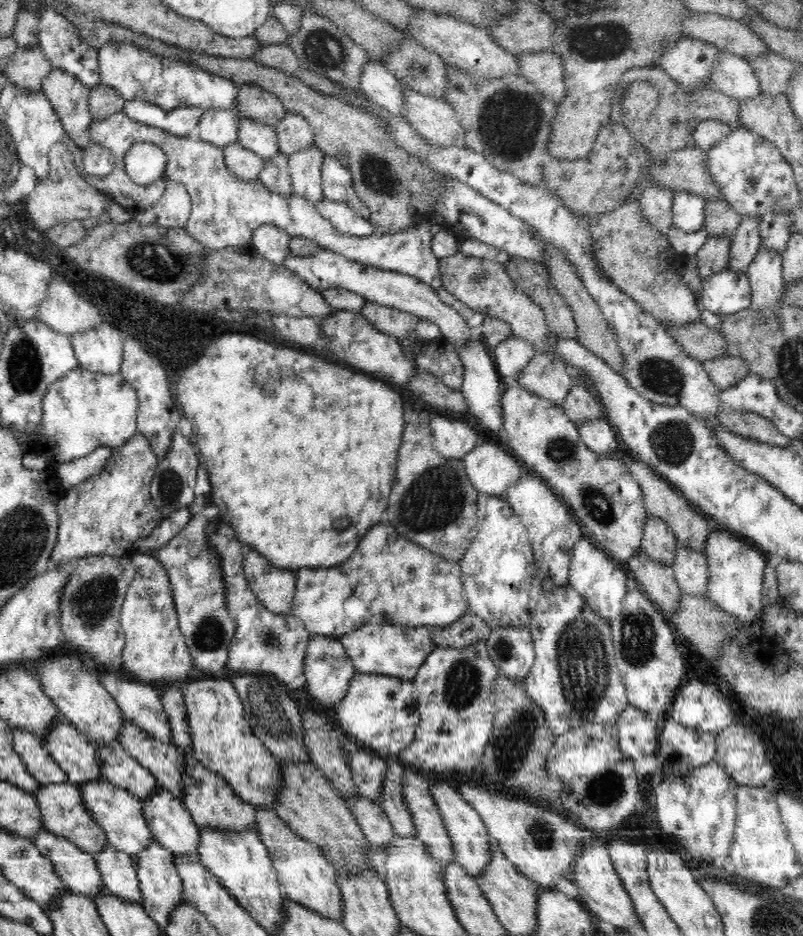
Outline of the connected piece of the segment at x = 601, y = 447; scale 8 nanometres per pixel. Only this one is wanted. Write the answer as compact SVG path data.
M605 418L592 420L592 422L582 422L582 424L578 424L577 428L580 440L590 450L601 455L602 452L609 450L613 450L615 453L620 451L617 435Z

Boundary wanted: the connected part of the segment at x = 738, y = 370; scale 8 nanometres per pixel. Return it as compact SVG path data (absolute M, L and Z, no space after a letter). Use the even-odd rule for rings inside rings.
M721 357L710 360L703 366L710 380L721 390L744 380L749 374L748 363L740 357Z

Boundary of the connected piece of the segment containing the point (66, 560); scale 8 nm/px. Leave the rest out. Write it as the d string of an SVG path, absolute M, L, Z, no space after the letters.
M140 432L132 436L122 446L114 450L111 458L98 473L88 477L83 483L77 484L64 491L63 497L58 500L58 536L56 546L51 554L48 569L56 566L65 566L71 569L75 562L88 555L110 555L114 557L130 557L137 552L135 542L145 539L162 522L160 509L154 505L150 484L156 467L158 455L152 451L152 445Z

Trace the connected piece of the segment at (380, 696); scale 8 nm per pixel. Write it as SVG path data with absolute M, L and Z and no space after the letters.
M356 673L346 696L335 707L338 722L341 724L342 732L351 738L359 748L378 753L383 758L398 758L401 750L404 750L413 740L416 729L420 722L420 713L417 707L417 697L414 692L414 683L395 676Z

